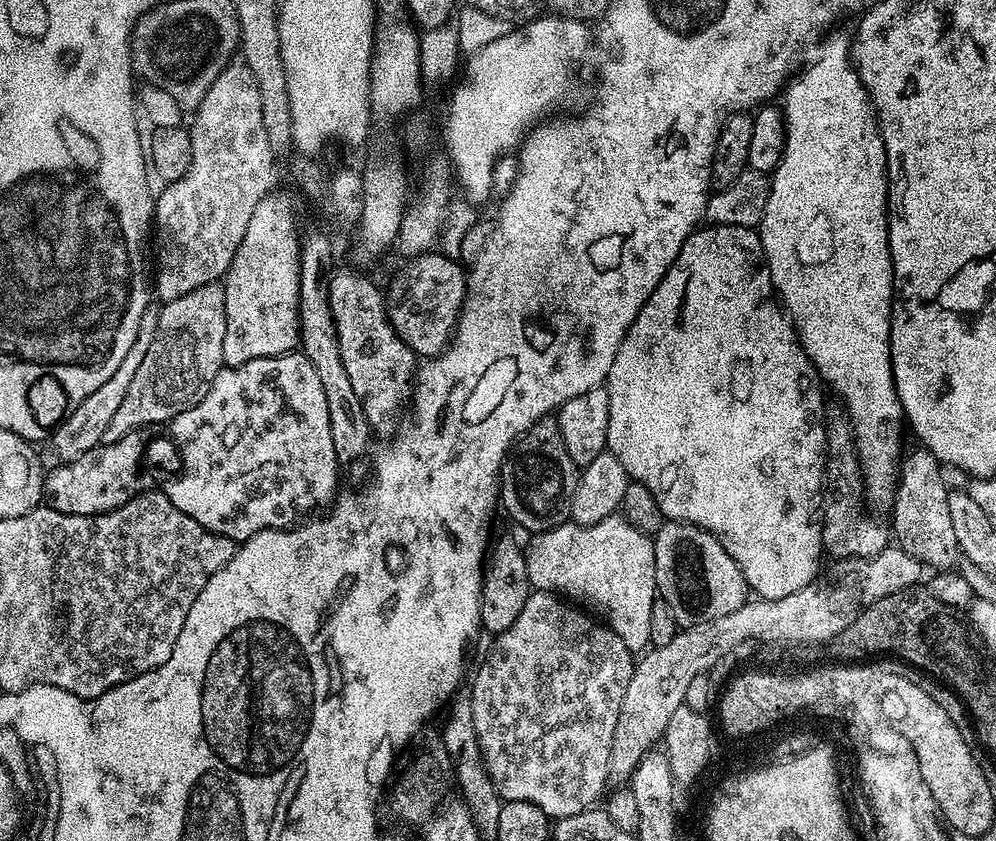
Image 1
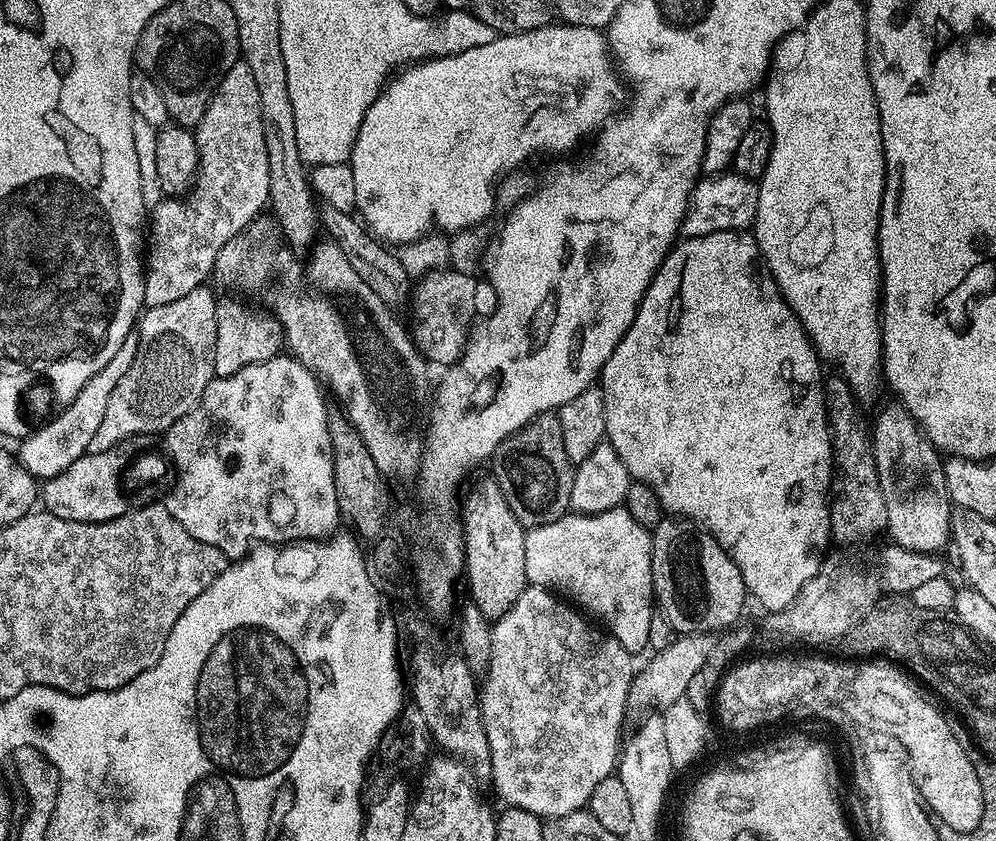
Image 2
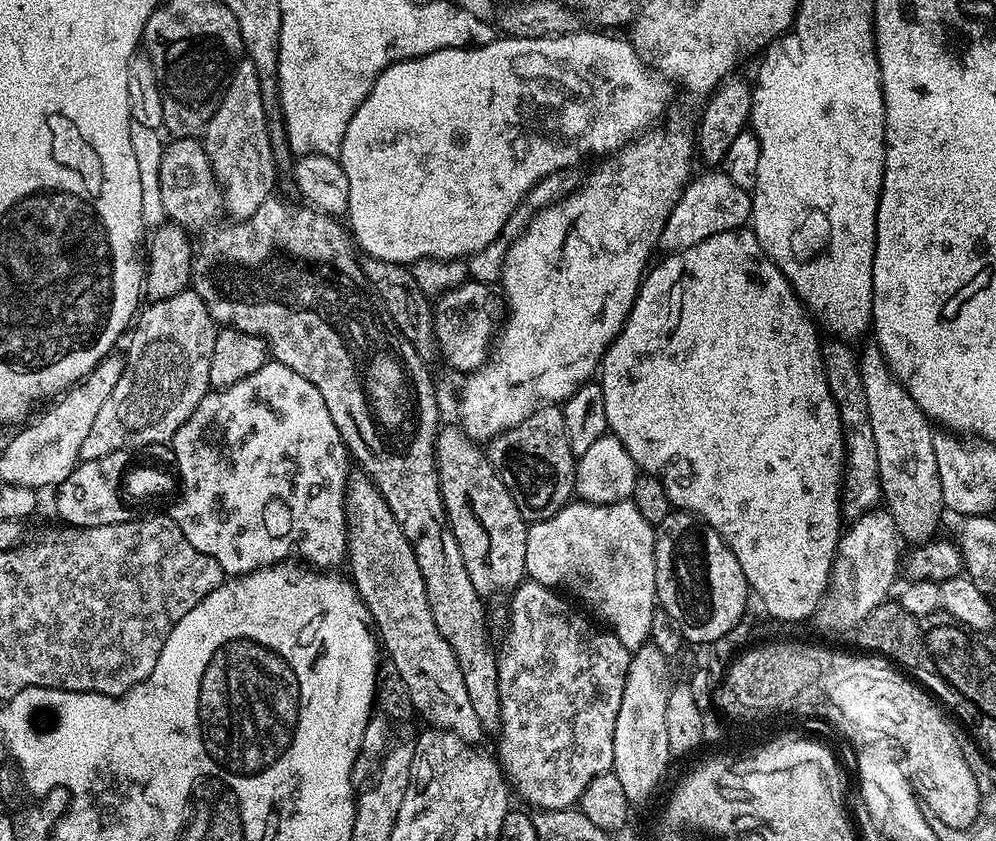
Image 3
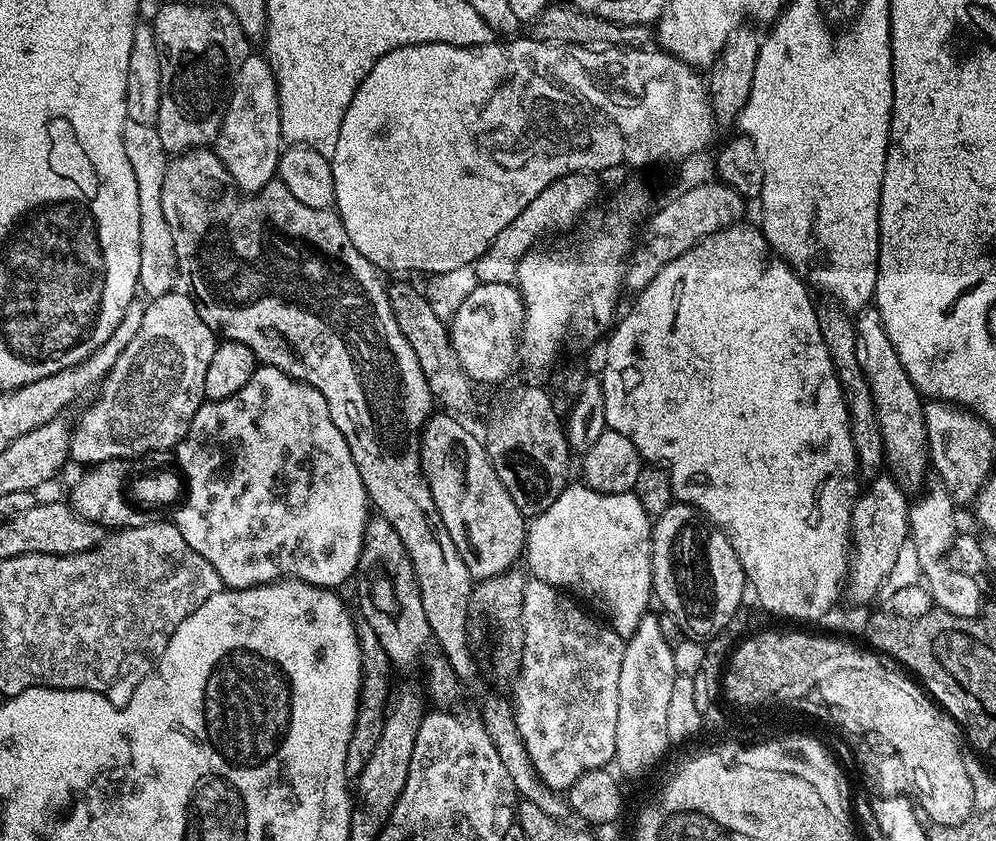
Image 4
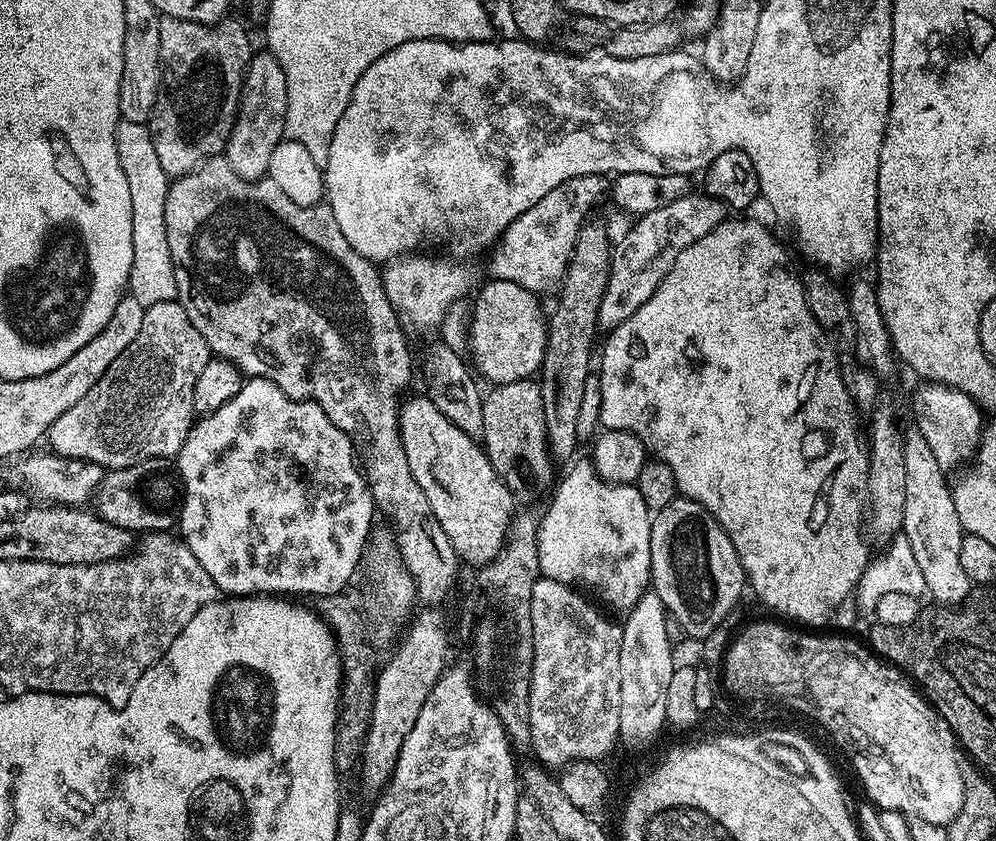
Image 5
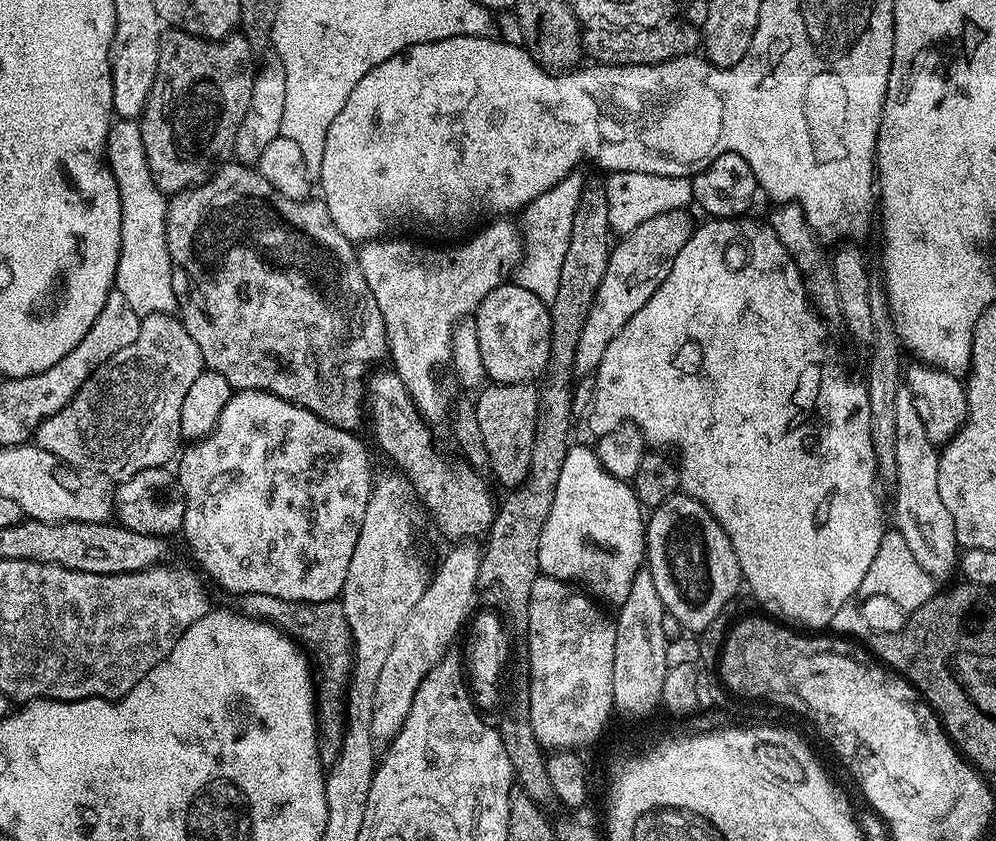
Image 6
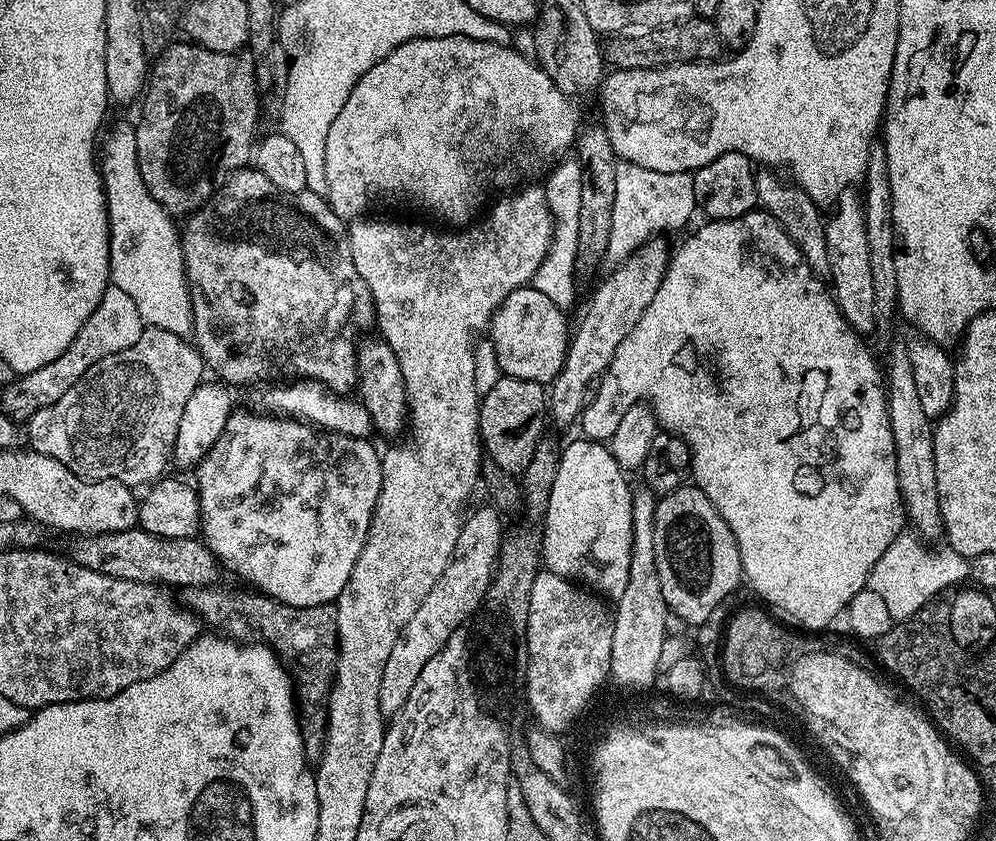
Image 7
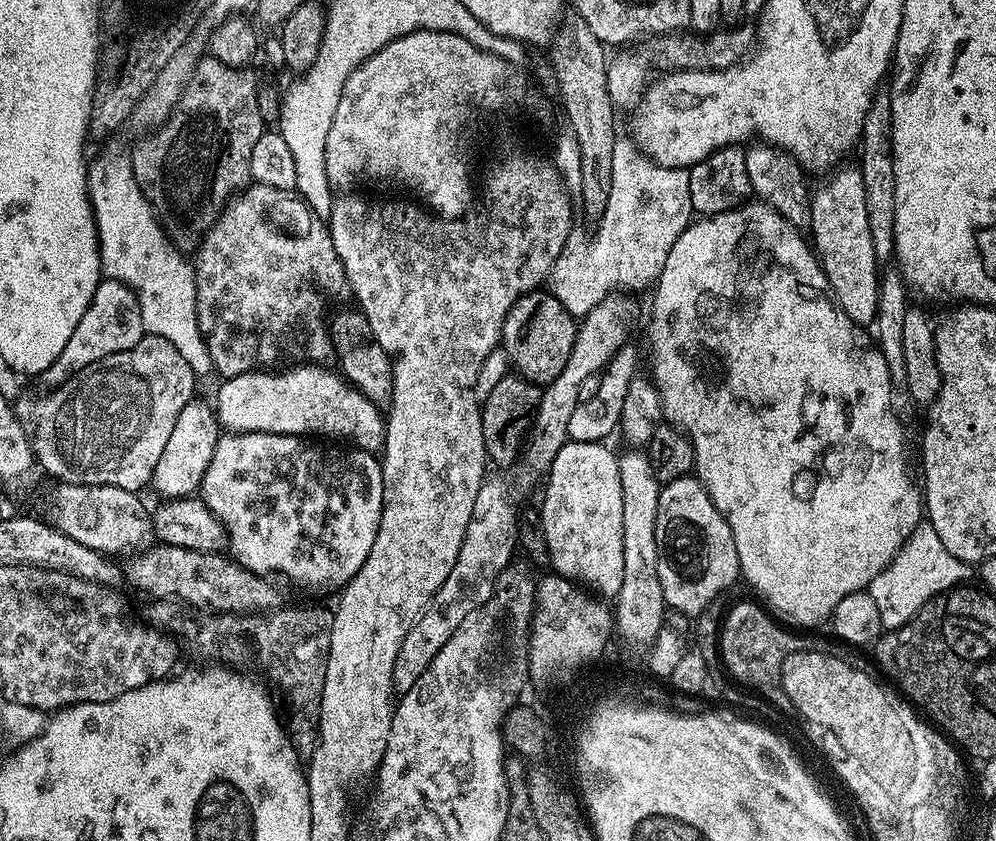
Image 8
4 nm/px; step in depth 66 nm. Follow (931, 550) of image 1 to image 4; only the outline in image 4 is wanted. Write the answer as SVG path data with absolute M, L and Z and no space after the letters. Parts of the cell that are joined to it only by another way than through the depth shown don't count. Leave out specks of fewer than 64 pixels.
M876 307L861 308L855 313L854 323L858 342L858 366L862 366L862 374L866 374L866 382L872 387L887 471L900 483L901 488L911 490L918 487L923 482L924 475L929 475L930 472L923 420L924 402L918 389L910 382L910 374L902 370L902 362L898 362L898 354L894 354L894 342L890 342Z

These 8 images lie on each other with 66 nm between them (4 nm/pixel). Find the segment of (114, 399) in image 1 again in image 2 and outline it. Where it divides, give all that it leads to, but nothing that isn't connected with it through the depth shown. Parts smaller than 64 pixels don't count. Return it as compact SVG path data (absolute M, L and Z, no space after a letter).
M129 338L126 342L122 342L118 354L114 354L114 358L110 358L110 362L98 374L94 374L90 382L86 382L86 386L82 388L78 398L74 398L74 402L59 409L51 419L19 441L18 459L37 481L43 482L62 474L66 466L78 462L78 458L82 458L85 452L92 448L94 434L98 434L98 426L102 426L102 418L106 418L110 396L114 394L114 388L118 386L122 374L130 370L138 354L139 345L140 341L136 338Z

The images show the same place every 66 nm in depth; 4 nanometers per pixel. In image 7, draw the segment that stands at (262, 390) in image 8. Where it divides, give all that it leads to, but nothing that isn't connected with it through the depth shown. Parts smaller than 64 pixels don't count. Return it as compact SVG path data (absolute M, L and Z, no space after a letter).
M300 378L295 382L280 382L275 386L265 388L268 389L261 394L261 406L259 405L265 413L286 416L293 420L313 421L325 432L337 432L343 436L364 438L373 431L370 414L366 414L366 410L360 404L359 399L349 398L347 395L338 392L331 392L325 384L320 384L317 380Z

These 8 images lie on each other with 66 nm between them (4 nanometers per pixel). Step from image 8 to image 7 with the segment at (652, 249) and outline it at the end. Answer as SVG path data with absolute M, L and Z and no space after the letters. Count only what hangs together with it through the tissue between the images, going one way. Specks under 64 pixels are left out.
M617 163L614 174L614 214L610 222L607 255L623 260L647 240L682 227L691 218L692 212L696 211L691 172L659 172L646 170L646 166L637 164Z

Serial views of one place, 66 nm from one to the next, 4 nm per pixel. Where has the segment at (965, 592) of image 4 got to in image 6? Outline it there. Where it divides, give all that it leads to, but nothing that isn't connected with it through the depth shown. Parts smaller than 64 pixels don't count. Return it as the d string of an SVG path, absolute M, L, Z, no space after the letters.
M901 386L895 399L895 457L896 478L896 524L895 527L906 538L906 546L918 558L918 564L934 578L948 576L958 568L958 545L954 518L938 494L938 445L926 434L926 425L922 422L914 406L914 394Z

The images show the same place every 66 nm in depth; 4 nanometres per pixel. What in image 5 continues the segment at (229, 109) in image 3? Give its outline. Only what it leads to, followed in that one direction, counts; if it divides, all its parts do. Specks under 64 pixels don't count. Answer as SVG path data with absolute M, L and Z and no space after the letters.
M257 51L244 75L240 104L236 107L236 121L226 149L226 159L239 176L258 180L267 173L270 154L285 135L285 118L286 74L282 74L282 66L278 66L278 58L274 58L272 52Z

